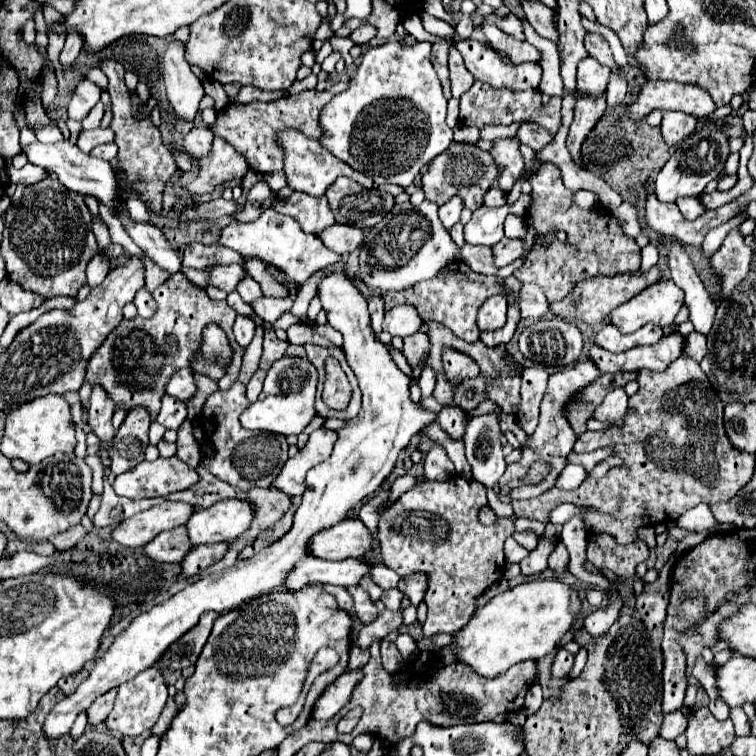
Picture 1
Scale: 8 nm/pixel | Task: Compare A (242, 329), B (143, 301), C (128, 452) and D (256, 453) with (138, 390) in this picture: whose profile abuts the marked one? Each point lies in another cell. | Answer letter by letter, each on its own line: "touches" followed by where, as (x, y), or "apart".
A: touches (234, 334)
B: touches (156, 309)
C: touches (143, 409)
D: touches (238, 375)

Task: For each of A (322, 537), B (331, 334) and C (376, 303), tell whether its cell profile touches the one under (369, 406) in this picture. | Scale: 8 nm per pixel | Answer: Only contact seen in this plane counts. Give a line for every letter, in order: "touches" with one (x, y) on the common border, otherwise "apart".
A: touches (321, 530)
B: touches (338, 332)
C: touches (370, 316)

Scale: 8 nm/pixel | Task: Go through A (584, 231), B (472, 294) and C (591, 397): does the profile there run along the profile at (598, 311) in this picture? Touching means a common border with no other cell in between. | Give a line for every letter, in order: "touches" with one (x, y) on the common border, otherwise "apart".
A: touches (591, 278)
B: apart
C: apart

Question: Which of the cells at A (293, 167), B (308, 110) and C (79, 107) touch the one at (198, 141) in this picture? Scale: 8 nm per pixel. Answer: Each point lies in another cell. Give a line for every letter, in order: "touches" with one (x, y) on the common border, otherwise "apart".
A: apart
B: touches (211, 131)
C: apart

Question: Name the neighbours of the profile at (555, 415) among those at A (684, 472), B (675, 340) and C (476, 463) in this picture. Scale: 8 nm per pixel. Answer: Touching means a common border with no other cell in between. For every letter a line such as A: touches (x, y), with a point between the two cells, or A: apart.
A: touches (533, 497)
B: touches (595, 364)
C: touches (502, 473)

